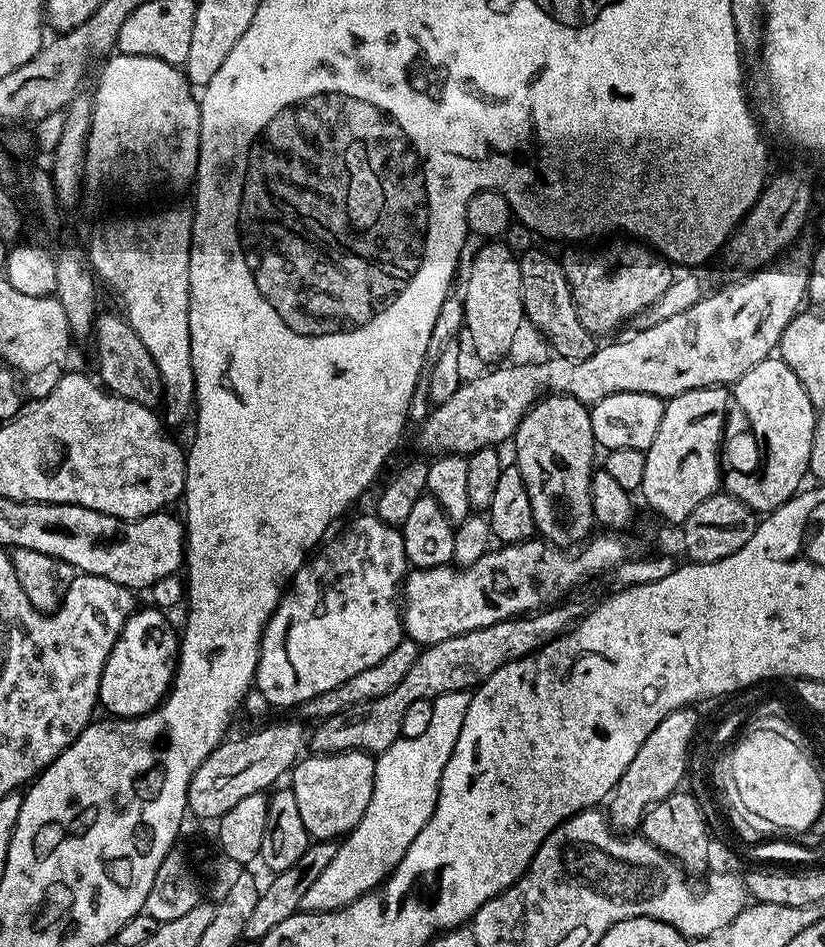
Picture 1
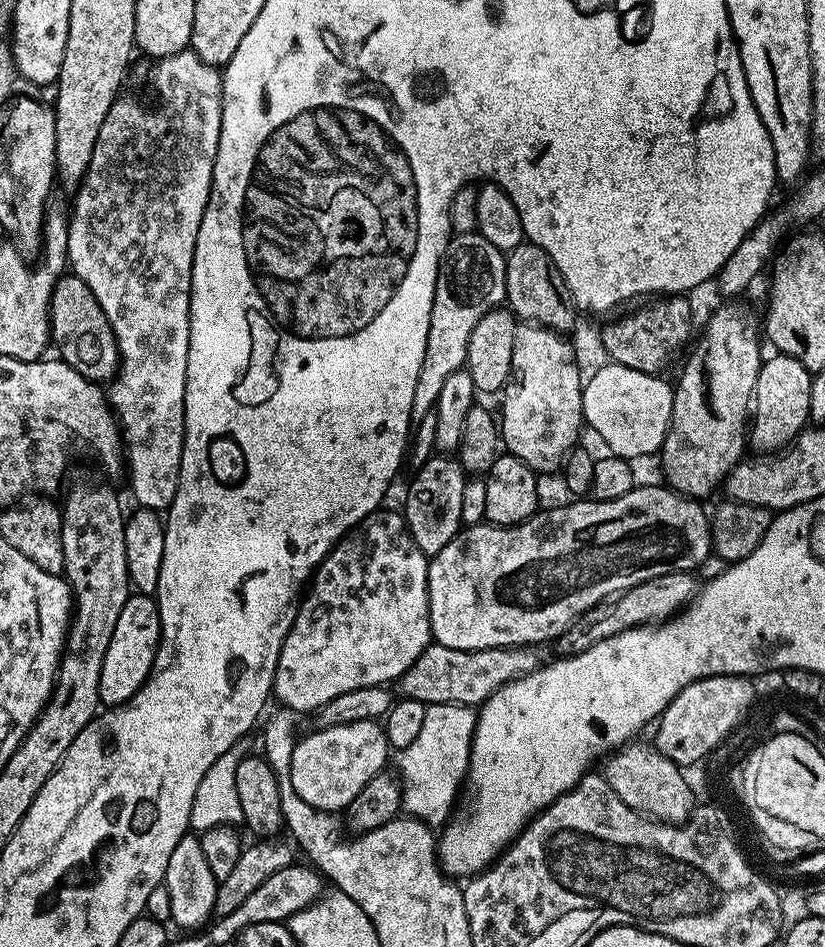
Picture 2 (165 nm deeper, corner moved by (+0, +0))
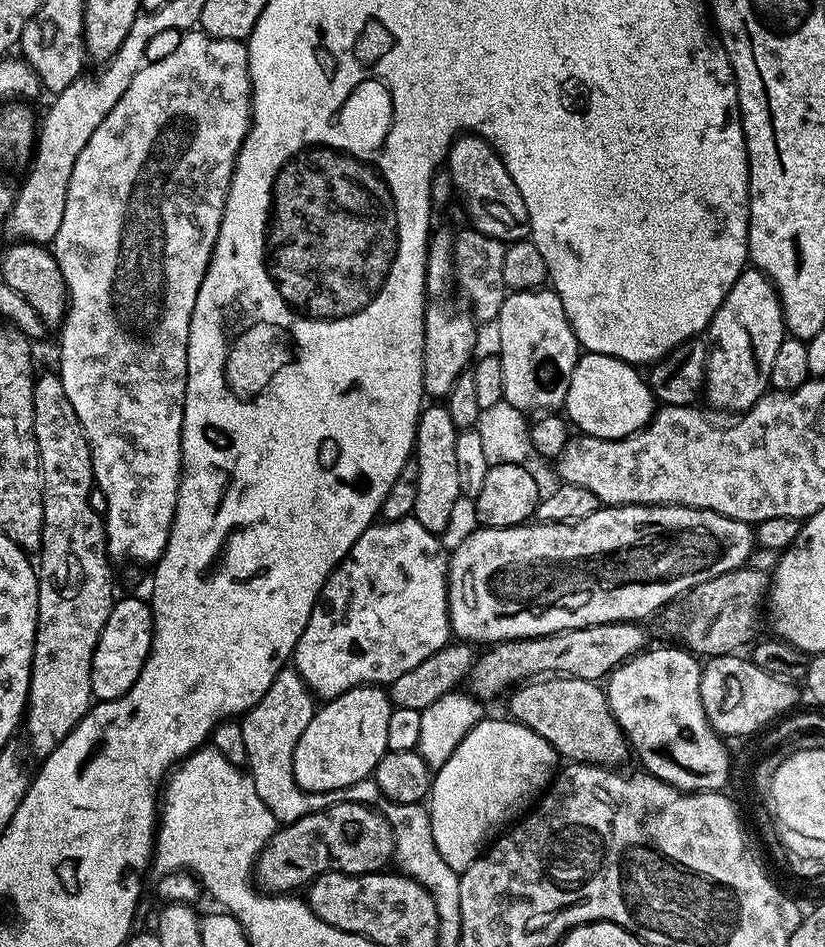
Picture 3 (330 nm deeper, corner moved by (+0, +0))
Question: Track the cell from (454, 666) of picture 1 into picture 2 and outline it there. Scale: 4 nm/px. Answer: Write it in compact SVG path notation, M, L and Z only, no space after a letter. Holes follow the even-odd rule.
M692 572L658 574L658 578L650 578L650 582L638 582L638 586L603 600L601 604L596 604L590 610L583 612L558 637L561 653L575 654L585 652L590 650L590 646L594 646L606 638L614 638L618 634L622 634L622 630L641 628L643 624L653 625L667 622L692 604L696 599L697 591L698 580Z

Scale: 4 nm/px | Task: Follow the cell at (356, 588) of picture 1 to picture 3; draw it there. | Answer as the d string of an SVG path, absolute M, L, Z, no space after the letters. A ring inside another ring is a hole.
M410 515L401 520L374 522L360 535L343 562L328 576L314 610L292 651L291 663L304 684L327 702L361 686L390 686L418 662L450 640L448 627L448 558L437 533L426 530Z

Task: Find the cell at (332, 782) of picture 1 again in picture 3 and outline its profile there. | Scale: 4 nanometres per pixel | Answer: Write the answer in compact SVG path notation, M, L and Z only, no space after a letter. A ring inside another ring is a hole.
M380 686L352 688L321 703L294 746L296 785L307 792L329 792L369 779L388 751L386 729L393 707L389 693Z

